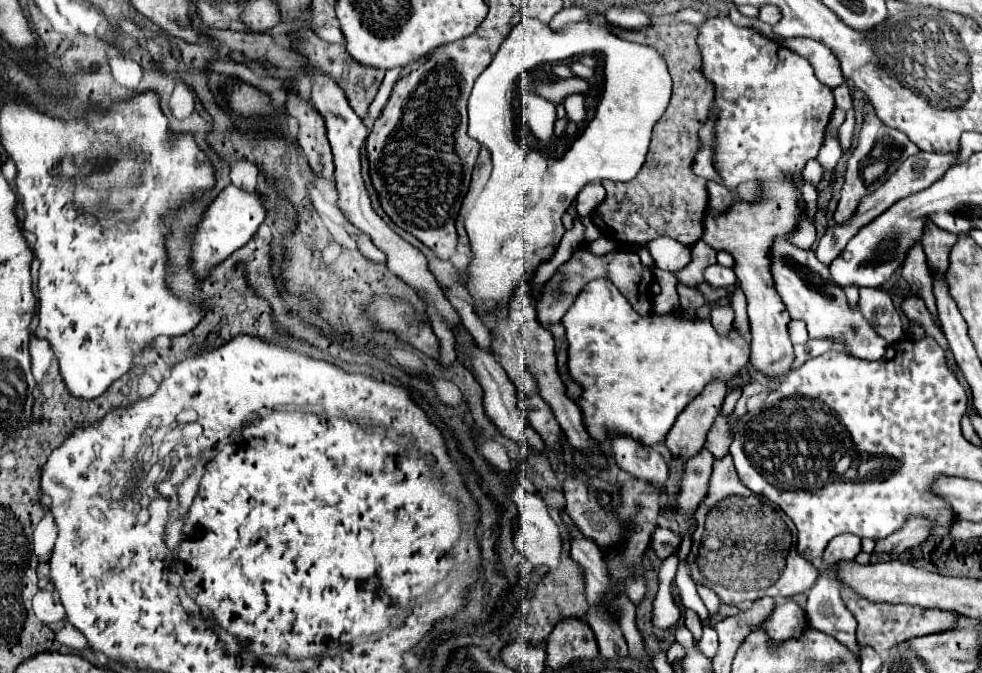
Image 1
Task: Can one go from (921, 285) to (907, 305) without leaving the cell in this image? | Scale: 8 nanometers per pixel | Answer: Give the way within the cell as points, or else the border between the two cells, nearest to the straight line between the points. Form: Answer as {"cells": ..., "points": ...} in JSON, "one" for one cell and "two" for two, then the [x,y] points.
{"cells":"two","points":[[912,294],[922,298],[922,300],[926,303],[928,310],[930,310],[931,312],[931,319],[934,319],[935,325],[940,326]]}

